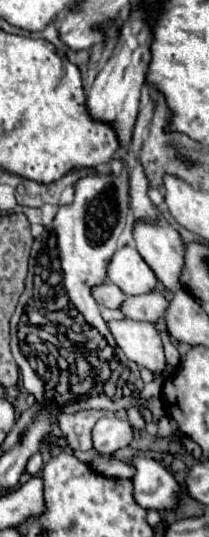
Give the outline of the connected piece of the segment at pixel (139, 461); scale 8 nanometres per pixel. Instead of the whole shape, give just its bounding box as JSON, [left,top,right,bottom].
[129,456,179,510]

